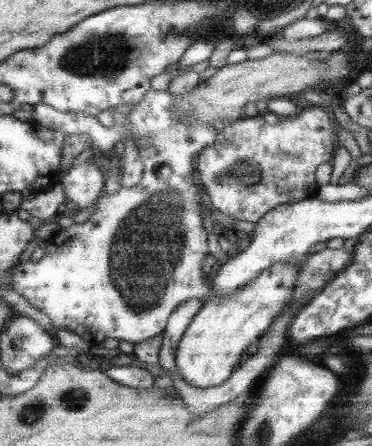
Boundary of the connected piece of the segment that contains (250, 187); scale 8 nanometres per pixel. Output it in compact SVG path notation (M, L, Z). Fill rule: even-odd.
M301 103L294 115L278 117L275 124L265 123L261 116L243 116L225 124L221 132L217 131L213 146L203 148L193 162L201 194L207 197L212 211L229 215L234 220L254 223L277 205L315 197L318 187L314 179L315 169L329 161L335 152L337 141L333 124L323 107L305 103Z

